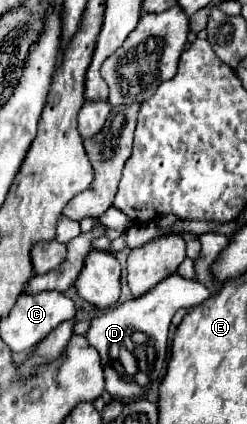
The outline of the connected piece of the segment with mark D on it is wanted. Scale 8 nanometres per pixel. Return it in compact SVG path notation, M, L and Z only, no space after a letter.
M178 272L158 282L144 296L126 300L104 314L96 316L86 334L88 342L98 350L106 372L106 390L116 398L138 398L164 374L168 354L168 328L178 308L202 304L210 290L198 280L188 280Z

